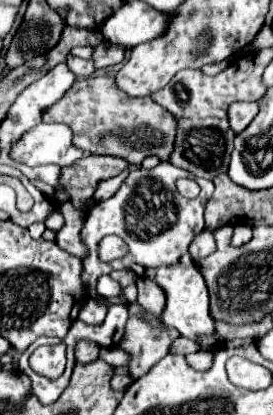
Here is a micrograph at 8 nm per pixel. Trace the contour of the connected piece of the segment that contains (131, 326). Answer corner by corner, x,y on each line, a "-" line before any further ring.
129,317
125,337
119,347
133,357
129,363
131,379
143,377
155,363
159,363
169,353
169,345
175,337
179,337
175,329
153,329
139,317

